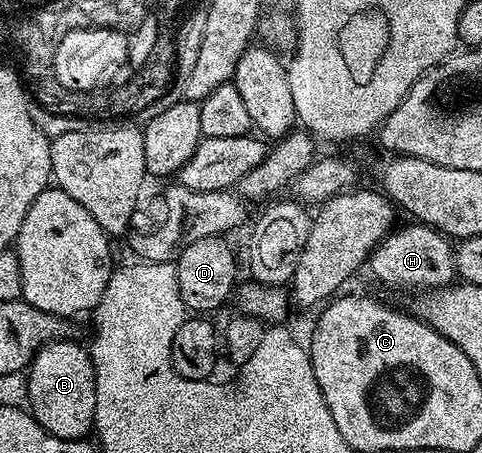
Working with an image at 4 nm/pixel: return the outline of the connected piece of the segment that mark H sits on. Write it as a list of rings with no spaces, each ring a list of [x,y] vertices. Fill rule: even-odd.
[[[419,221],[409,224],[409,227],[397,226],[389,231],[387,237],[373,249],[370,256],[373,277],[392,287],[416,287],[412,289],[431,289],[451,284],[456,275],[453,244],[434,227]]]

